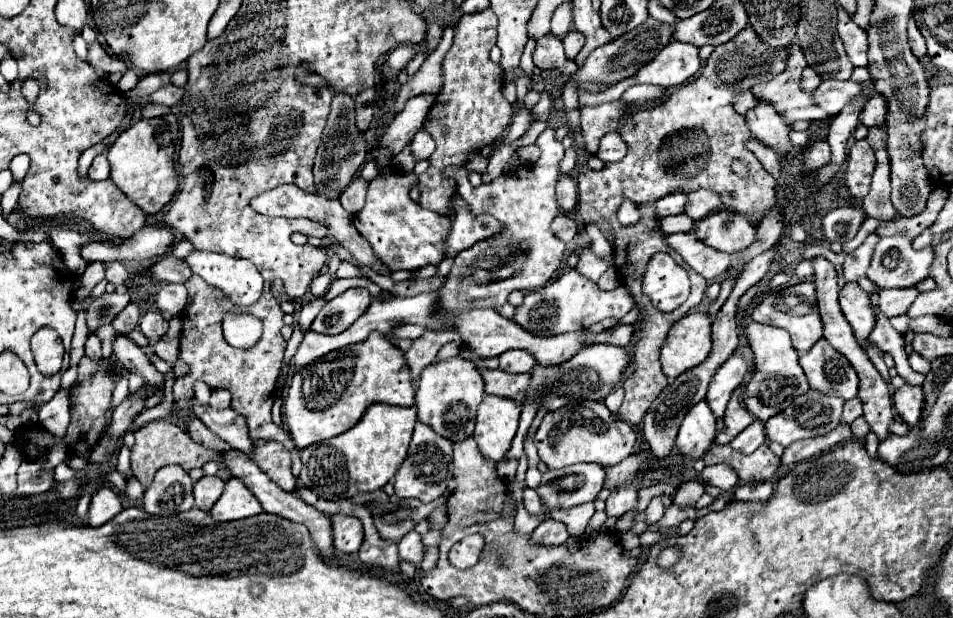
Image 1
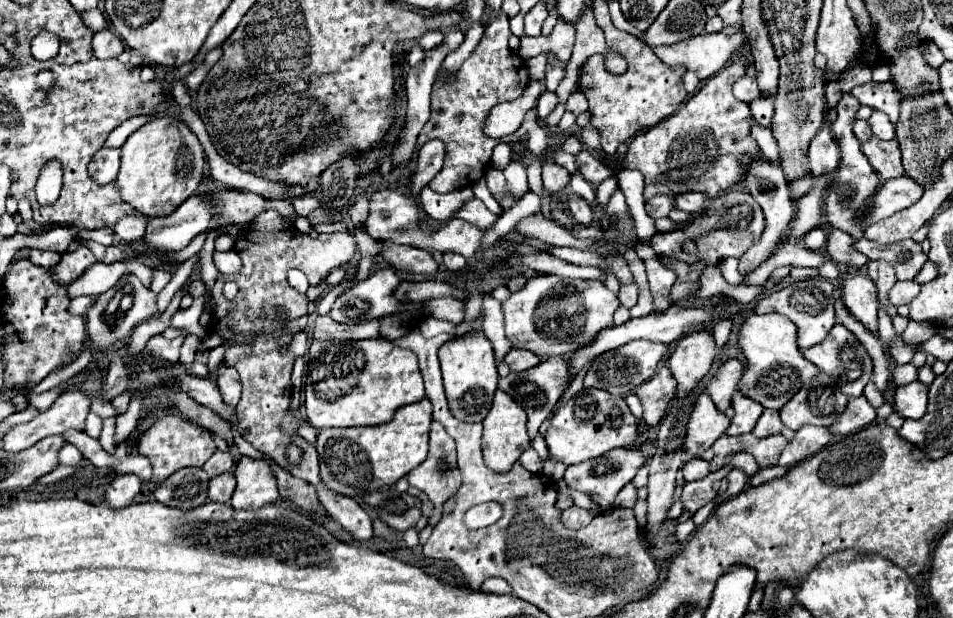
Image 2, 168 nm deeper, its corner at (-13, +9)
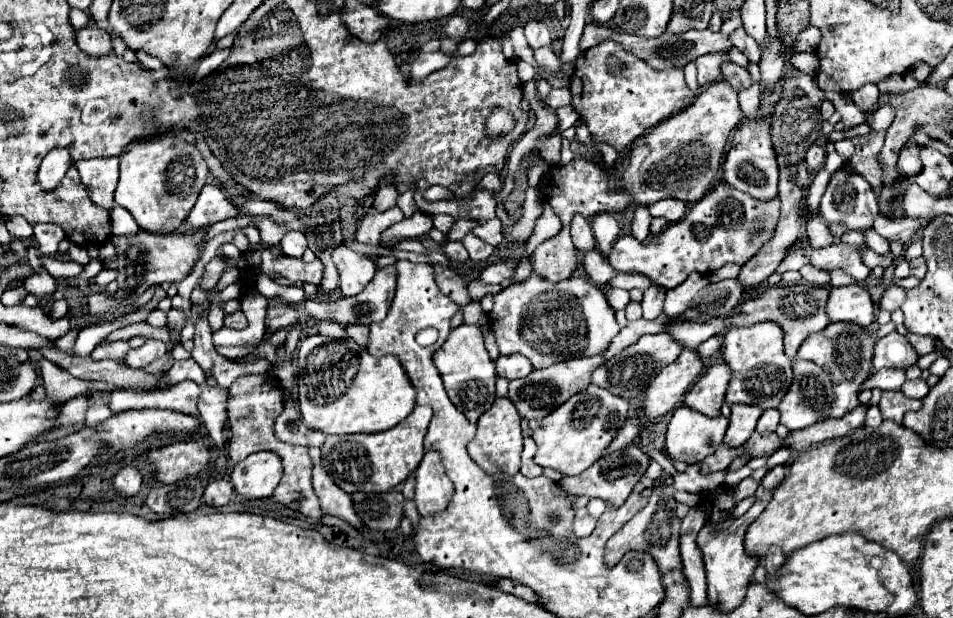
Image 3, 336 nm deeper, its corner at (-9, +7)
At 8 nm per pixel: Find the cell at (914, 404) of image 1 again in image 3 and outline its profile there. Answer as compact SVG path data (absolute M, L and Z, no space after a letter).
M893 390L893 392L883 392L881 402L879 402L879 410L883 414L885 420L893 420L897 424L903 422L903 416L911 410L919 410L921 408L921 400L911 400L907 398L903 392Z

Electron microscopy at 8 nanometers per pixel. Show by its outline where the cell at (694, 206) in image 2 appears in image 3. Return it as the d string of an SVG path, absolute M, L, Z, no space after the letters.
M667 198L667 200L659 200L655 204L649 206L649 214L653 218L665 218L667 222L677 222L685 216L685 202L675 200L675 198Z

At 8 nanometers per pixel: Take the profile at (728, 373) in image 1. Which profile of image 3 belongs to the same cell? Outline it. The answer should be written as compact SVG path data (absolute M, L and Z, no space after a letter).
M727 364L711 366L687 392L683 406L693 408L705 416L717 416L725 402L723 396L729 380L731 380L731 368L727 368Z

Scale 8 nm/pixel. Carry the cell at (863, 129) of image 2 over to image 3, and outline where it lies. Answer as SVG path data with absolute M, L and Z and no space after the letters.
M845 138L845 140L835 142L835 150L837 150L837 154L839 154L843 160L847 160L847 158L855 152L855 146L853 146L853 142L851 142L849 138Z

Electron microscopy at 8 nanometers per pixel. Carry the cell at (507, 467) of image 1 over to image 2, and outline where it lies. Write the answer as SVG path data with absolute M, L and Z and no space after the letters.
M557 356L557 358L549 358L545 362L539 362L537 366L533 366L531 370L525 370L521 374L517 372L509 372L509 376L499 378L499 388L503 392L507 392L529 416L527 420L527 430L529 430L529 438L533 440L537 436L537 430L541 426L541 422L549 416L549 412L553 410L555 402L561 398L561 394L565 392L569 384L569 366L565 362L565 358Z

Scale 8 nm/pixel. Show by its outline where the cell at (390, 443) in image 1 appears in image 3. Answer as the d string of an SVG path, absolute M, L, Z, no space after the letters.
M415 406L413 412L399 422L397 426L393 426L393 430L385 430L379 434L347 434L347 436L327 436L325 446L321 448L323 452L323 466L329 472L329 476L333 478L333 482L345 490L347 494L353 492L389 492L391 488L395 488L397 484L401 484L411 472L417 470L417 466L423 460L423 438L427 434L427 426L431 420L433 412L429 406Z

